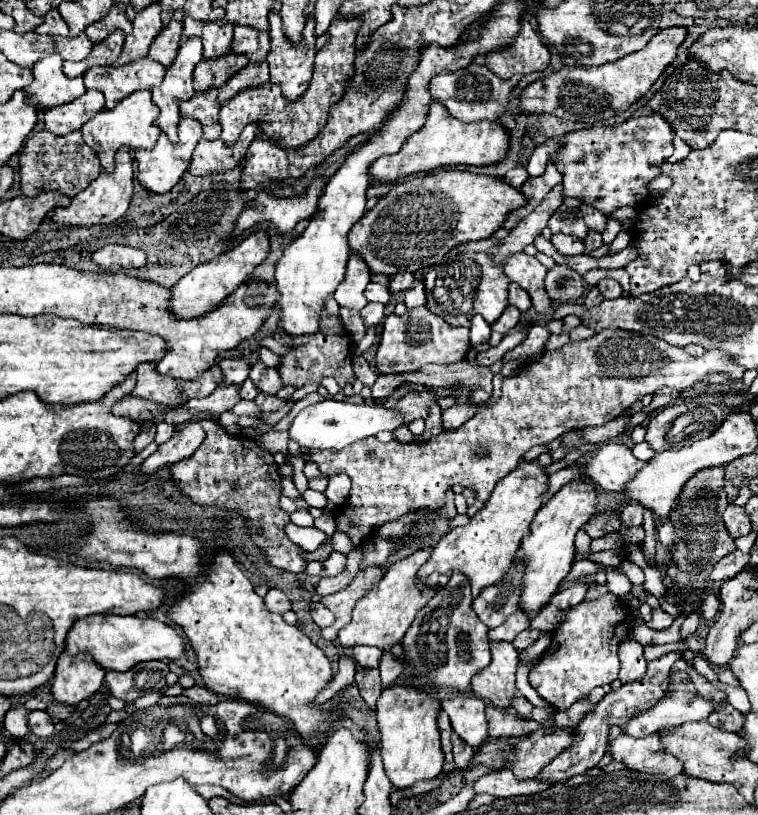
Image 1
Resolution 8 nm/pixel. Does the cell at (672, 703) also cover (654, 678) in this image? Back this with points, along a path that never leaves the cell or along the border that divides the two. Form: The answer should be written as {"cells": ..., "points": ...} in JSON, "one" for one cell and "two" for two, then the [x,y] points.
{"cells":"two","points":[[621,727],[633,715],[638,715],[641,711],[648,711],[650,708],[653,708],[658,703],[658,700],[661,700],[668,692]]}

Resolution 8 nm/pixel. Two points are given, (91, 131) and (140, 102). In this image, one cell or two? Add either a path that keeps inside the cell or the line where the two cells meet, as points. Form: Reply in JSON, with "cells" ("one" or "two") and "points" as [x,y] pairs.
{"cells":"one","points":[[103,118]]}

